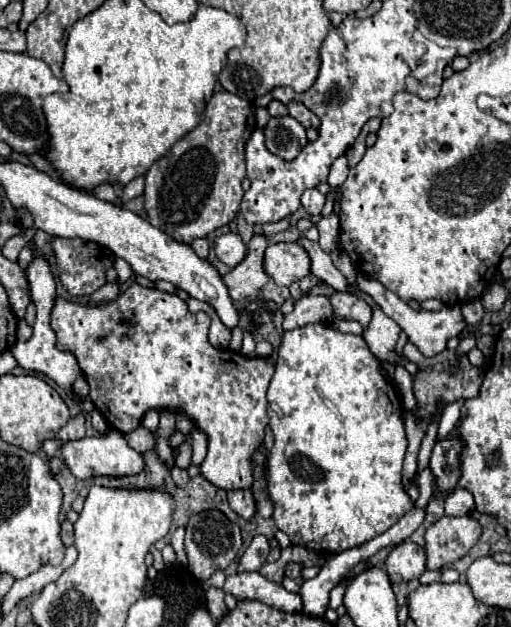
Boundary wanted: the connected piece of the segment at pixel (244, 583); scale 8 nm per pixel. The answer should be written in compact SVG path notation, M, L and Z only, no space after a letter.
M235 573L229 575L225 585L223 585L225 593L231 593L235 599L255 599L261 603L267 603L279 611L301 611L303 609L303 601L297 593L289 593L283 585L273 583L269 579L265 579L259 573Z

